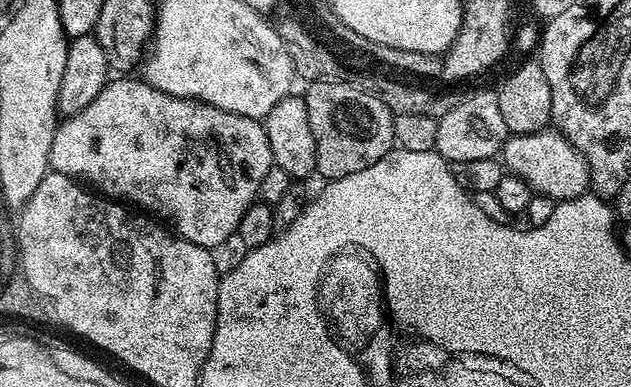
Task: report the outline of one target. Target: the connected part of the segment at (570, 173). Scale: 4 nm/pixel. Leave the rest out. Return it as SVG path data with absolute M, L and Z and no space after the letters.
M555 130L509 135L504 141L502 163L511 175L525 180L533 193L546 195L555 202L575 200L590 188L588 163L581 158L580 151Z

